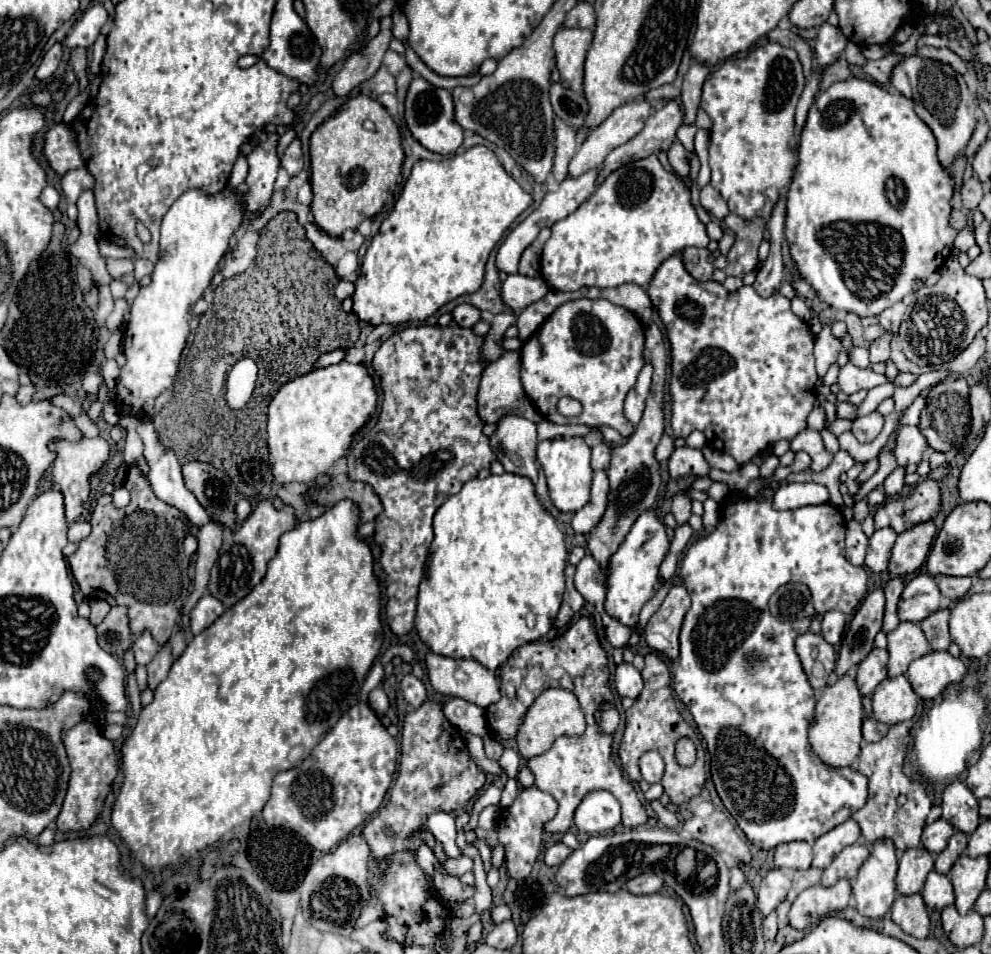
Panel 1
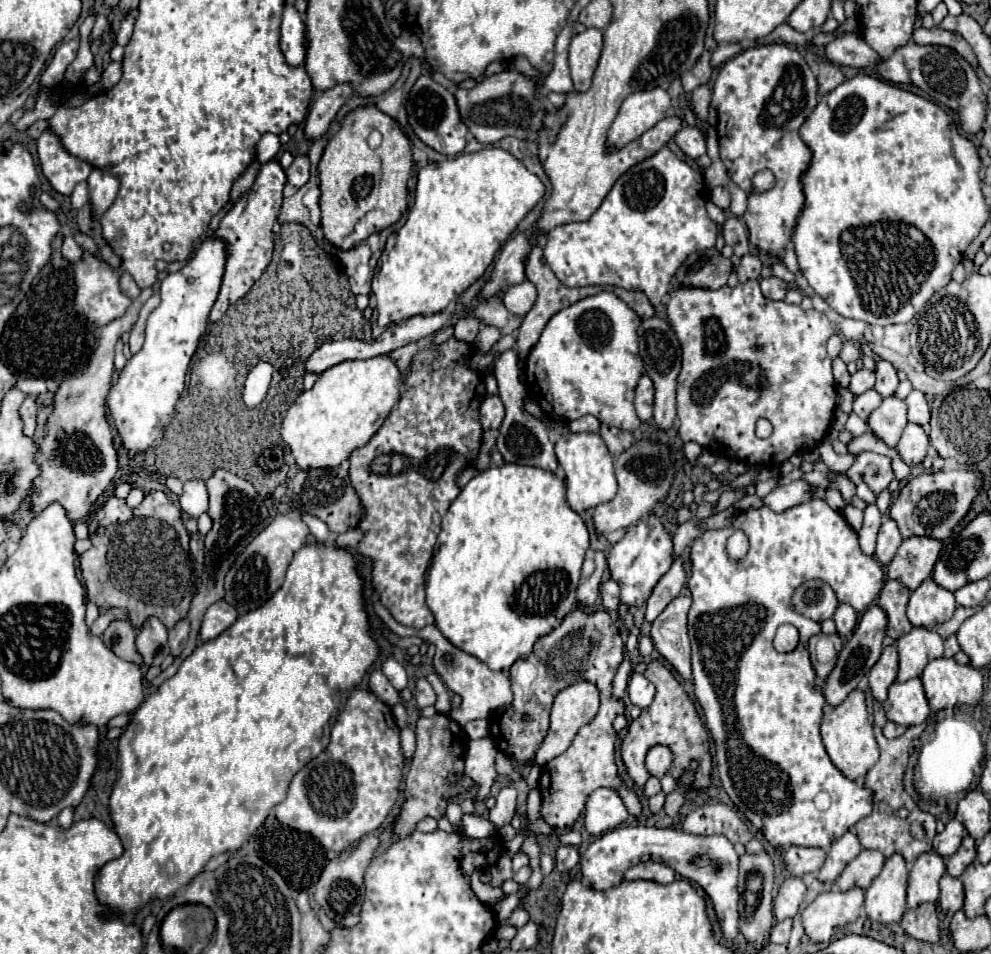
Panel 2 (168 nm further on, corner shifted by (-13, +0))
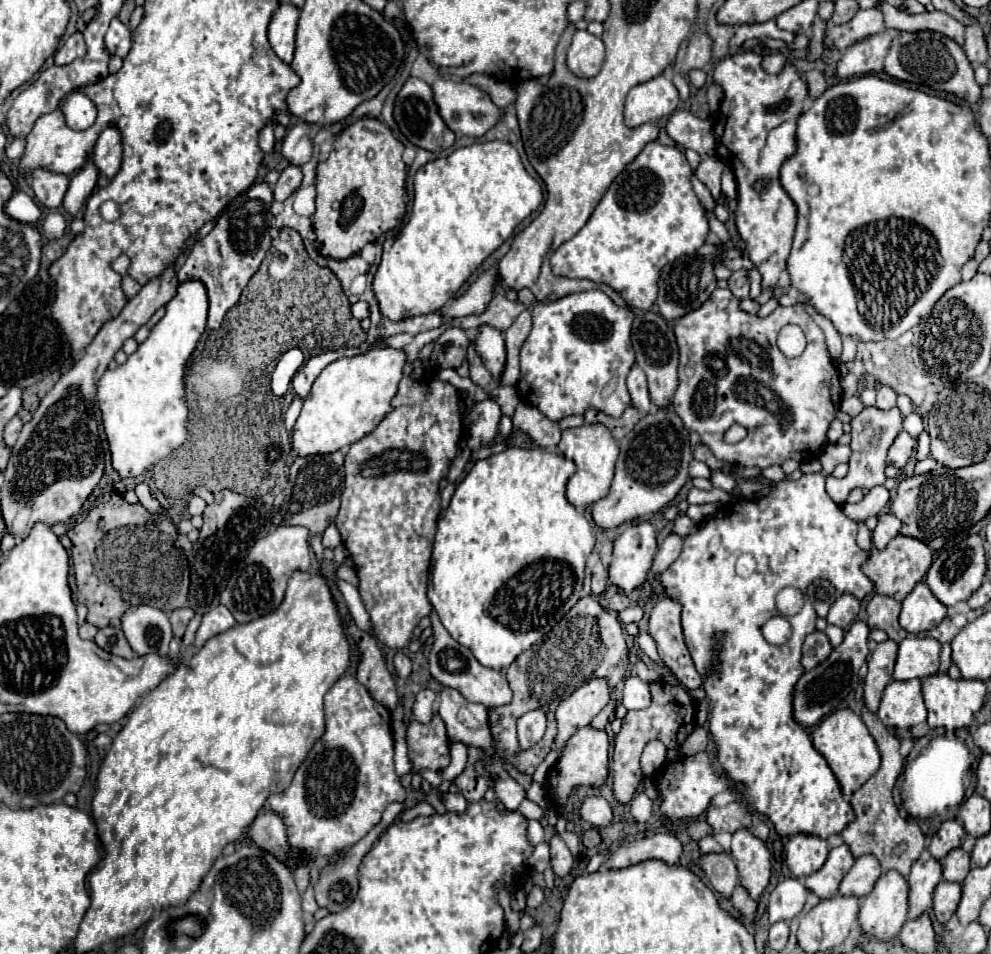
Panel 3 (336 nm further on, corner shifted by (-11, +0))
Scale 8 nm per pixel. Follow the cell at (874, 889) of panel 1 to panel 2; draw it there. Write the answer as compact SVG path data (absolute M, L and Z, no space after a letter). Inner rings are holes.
M900 854L886 860L878 878L866 890L866 914L878 924L900 922L906 910L906 882L908 870Z

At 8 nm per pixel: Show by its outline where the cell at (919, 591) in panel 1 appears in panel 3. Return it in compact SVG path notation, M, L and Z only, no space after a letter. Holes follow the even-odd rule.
M920 582L902 602L900 626L912 634L926 632L938 626L946 618L946 612L948 608L930 592L926 582Z

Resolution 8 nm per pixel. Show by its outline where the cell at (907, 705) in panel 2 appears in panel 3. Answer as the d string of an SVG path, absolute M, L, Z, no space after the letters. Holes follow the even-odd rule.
M920 680L890 682L882 694L878 718L888 728L912 728L926 722L926 706L920 692Z

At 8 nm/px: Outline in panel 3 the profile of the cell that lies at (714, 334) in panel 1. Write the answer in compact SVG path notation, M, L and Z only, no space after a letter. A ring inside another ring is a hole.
M716 288L700 308L680 316L674 322L674 334L680 348L680 366L678 390L672 398L672 406L684 426L698 432L702 444L708 446L718 460L734 466L758 466L764 470L768 466L782 464L788 458L804 462L816 460L822 454L828 442L826 430L840 408L840 376L830 360L822 328L804 312L800 304L778 306L770 316L760 318L758 314L744 312L740 308L740 298L736 298L728 288ZM786 324L798 324L808 340L806 350L798 358L786 358L776 344L778 332ZM732 424L740 424L748 430L748 436L738 444L728 444L724 440L724 434Z

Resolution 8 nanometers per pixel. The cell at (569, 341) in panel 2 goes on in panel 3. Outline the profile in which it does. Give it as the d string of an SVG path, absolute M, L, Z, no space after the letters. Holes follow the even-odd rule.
M590 290L564 296L556 302L536 302L532 308L532 332L520 350L520 400L532 404L550 420L562 420L566 416L586 414L586 410L602 410L608 416L620 418L630 406L630 394L626 388L626 376L634 366L634 350L630 344L630 326L634 320L632 310L616 306L604 292Z

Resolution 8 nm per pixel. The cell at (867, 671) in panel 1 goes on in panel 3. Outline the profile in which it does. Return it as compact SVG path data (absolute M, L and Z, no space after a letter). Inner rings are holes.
M892 640L878 644L876 650L870 654L868 674L864 680L864 702L872 712L878 710L882 692L884 692L886 684L892 680L896 654L898 654L898 644Z

